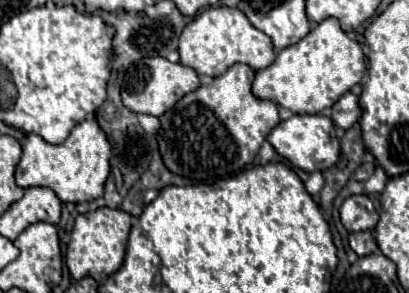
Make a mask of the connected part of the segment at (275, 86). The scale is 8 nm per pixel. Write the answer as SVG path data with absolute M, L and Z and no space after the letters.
M325 19L299 43L277 53L275 61L257 71L253 81L253 95L267 99L279 107L291 109L297 115L319 115L333 107L333 103L361 81L365 73L365 59L361 45L351 41L339 27L337 19Z

